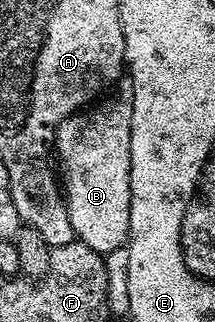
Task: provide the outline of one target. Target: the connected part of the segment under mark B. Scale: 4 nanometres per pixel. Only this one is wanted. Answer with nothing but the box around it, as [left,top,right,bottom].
[52,77,132,257]

